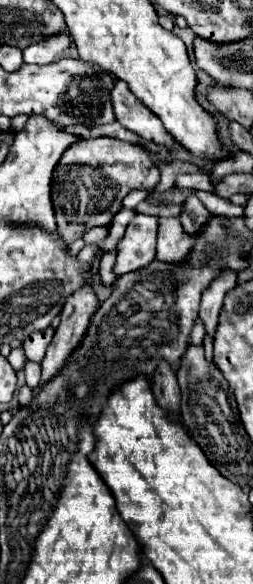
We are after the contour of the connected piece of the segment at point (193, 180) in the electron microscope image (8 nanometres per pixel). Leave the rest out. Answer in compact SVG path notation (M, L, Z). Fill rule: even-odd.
M193 173L177 177L175 185L180 188L190 188L213 193L214 186L207 173Z

